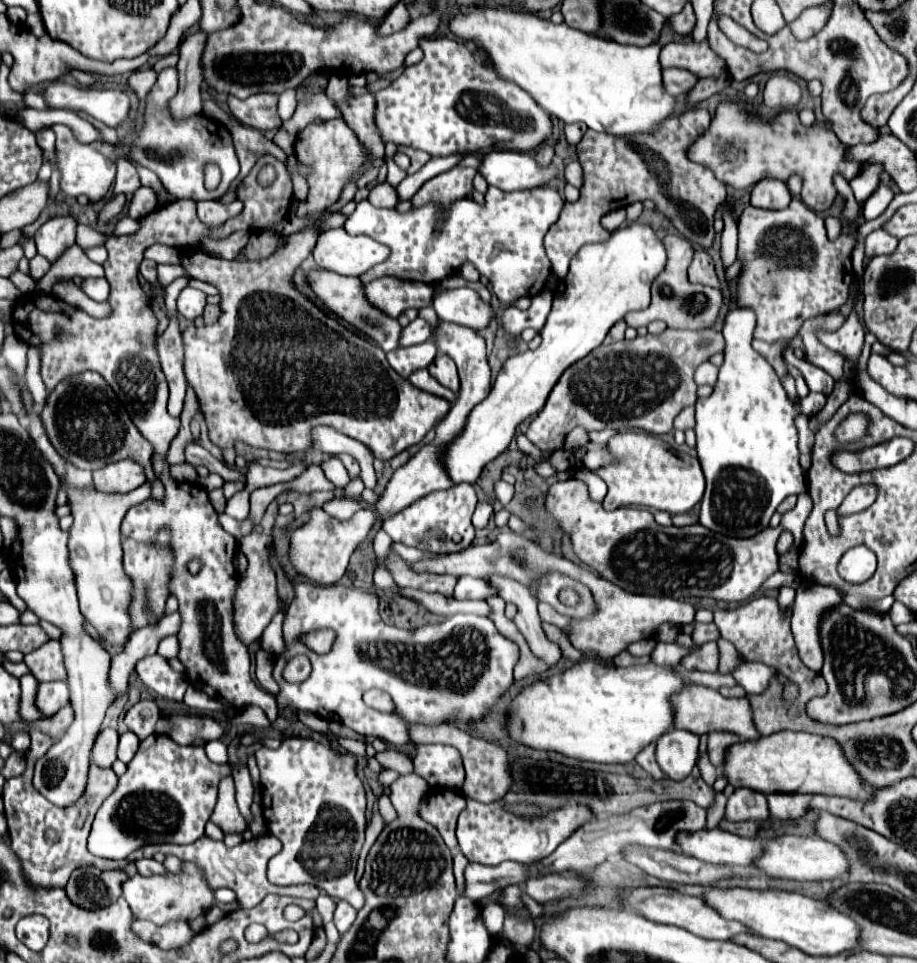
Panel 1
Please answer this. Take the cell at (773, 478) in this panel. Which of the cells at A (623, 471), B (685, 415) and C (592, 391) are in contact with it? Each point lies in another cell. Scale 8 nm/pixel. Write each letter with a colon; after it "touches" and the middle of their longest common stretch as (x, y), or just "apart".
A: touches (703, 476)
B: touches (694, 416)
C: touches (724, 341)

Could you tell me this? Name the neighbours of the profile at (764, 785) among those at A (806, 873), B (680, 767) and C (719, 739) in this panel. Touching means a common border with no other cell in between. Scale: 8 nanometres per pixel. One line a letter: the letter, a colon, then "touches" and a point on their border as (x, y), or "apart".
A: apart
B: apart
C: touches (726, 754)

